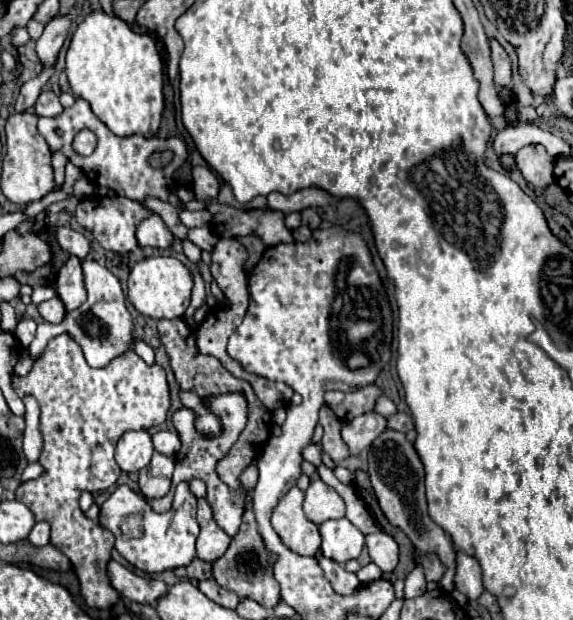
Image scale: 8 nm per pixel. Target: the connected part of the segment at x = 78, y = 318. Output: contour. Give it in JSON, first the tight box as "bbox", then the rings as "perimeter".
{"bbox":[27,259,133,367],"perimeter":[[[83,259],[81,269],[83,269],[85,289],[89,293],[89,299],[77,311],[69,311],[59,325],[41,323],[37,327],[37,337],[27,347],[29,353],[33,355],[33,359],[37,359],[37,355],[41,355],[45,345],[61,333],[69,333],[77,339],[77,343],[83,347],[85,359],[91,367],[105,367],[113,357],[117,357],[133,347],[133,321],[125,307],[125,295],[123,295],[119,279],[107,267],[99,265],[93,259]]]}

